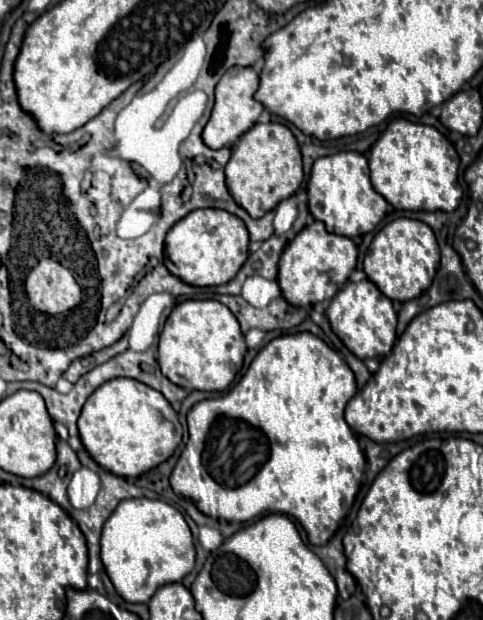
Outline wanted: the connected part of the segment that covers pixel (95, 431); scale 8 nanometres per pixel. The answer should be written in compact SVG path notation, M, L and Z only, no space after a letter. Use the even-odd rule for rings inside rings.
M130 377L102 383L84 403L78 419L80 439L90 457L106 471L120 477L138 477L164 463L182 441L178 413L162 393Z

